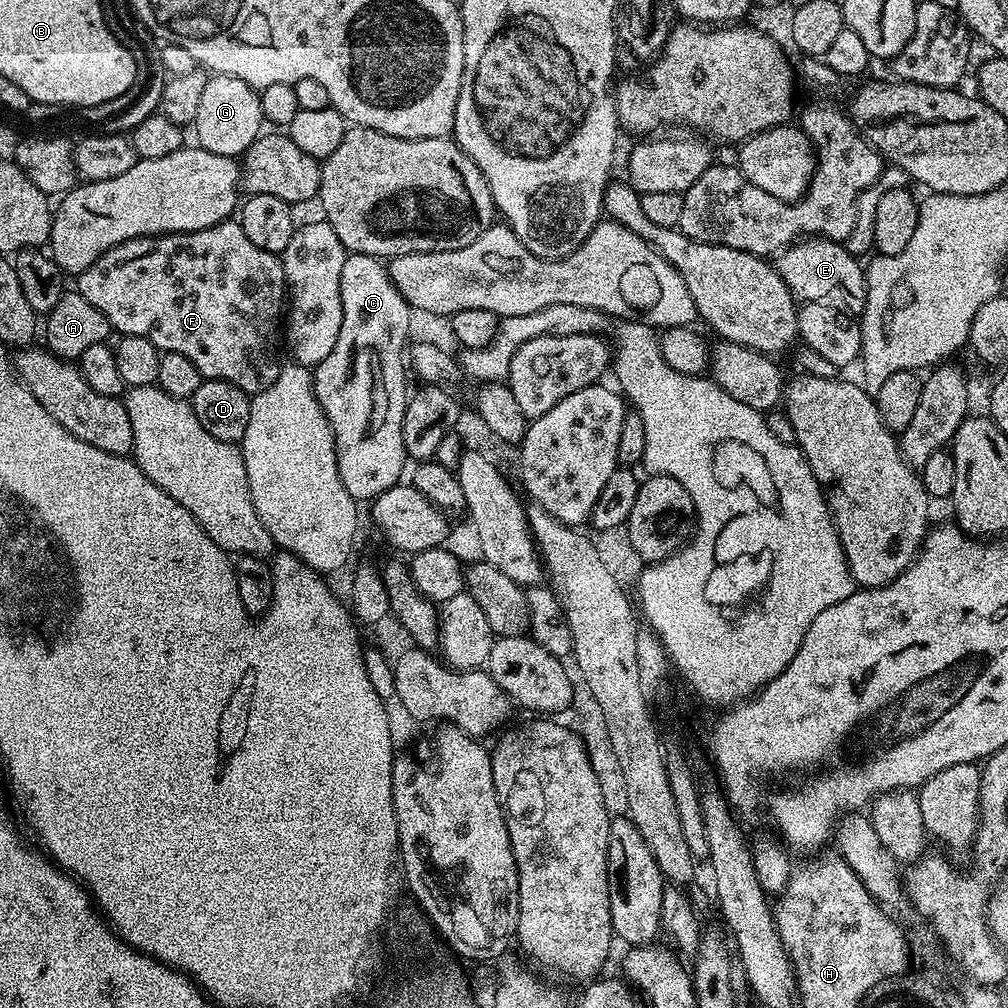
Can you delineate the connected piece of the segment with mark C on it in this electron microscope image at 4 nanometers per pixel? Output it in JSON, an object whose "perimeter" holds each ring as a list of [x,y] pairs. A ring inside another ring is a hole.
{"perimeter":[[[357,252],[348,254],[343,263],[341,304],[342,326],[338,340],[330,354],[314,368],[312,389],[335,436],[337,468],[342,485],[357,502],[371,502],[401,483],[404,464],[409,463],[406,446],[402,442],[402,418],[410,395],[410,387],[404,381],[404,364],[406,368],[408,327],[412,324],[414,312],[393,286],[385,261]]]}

